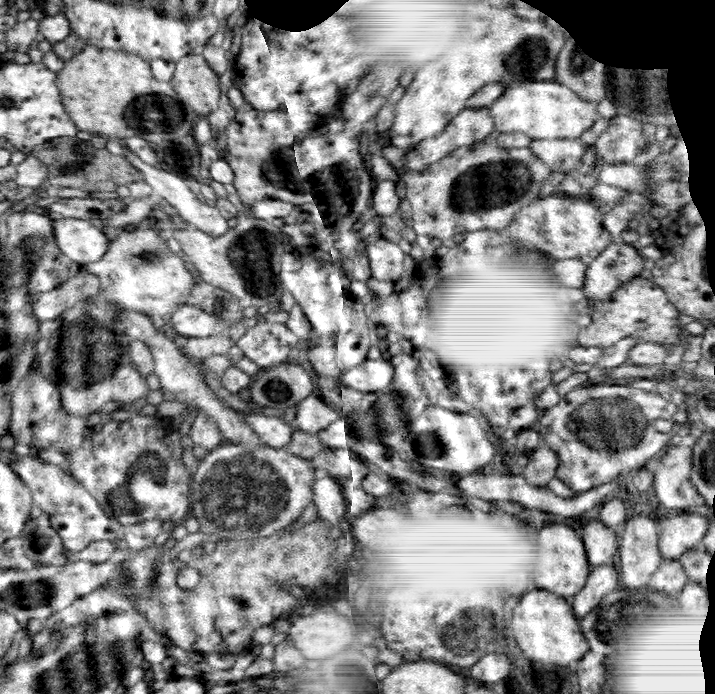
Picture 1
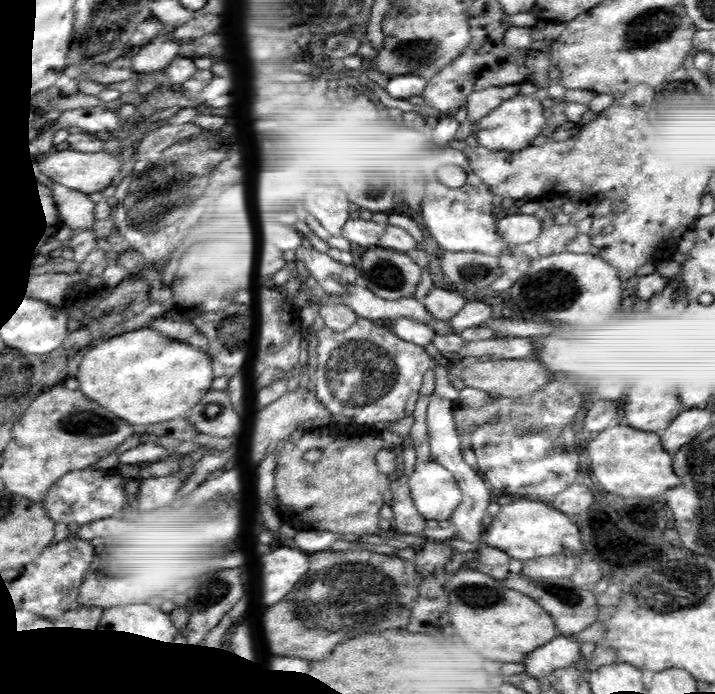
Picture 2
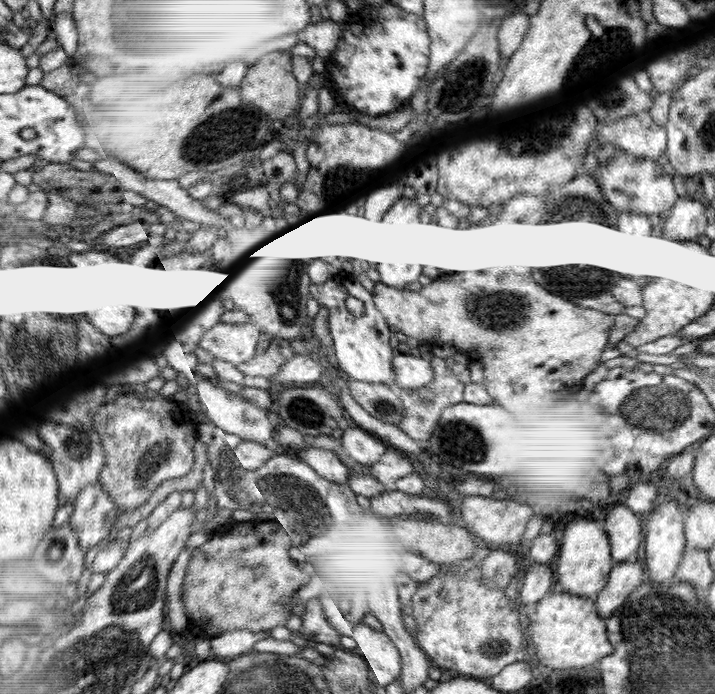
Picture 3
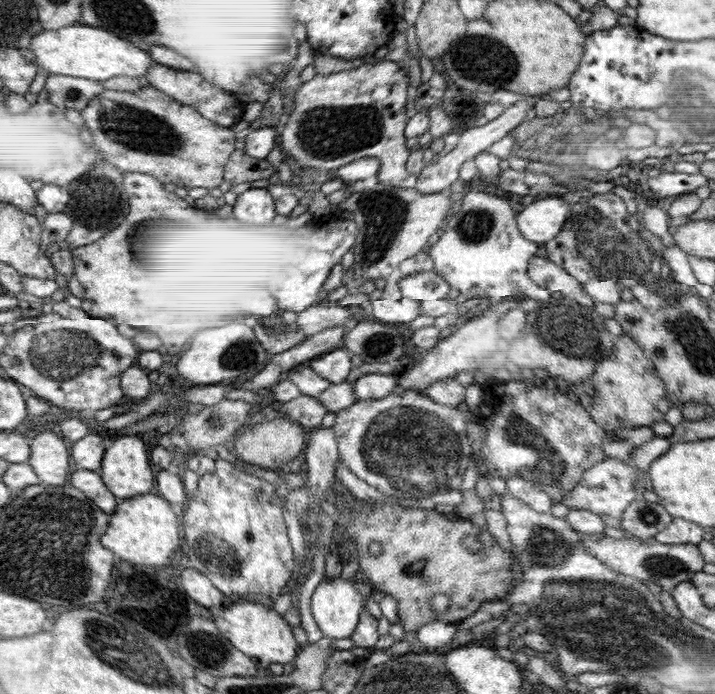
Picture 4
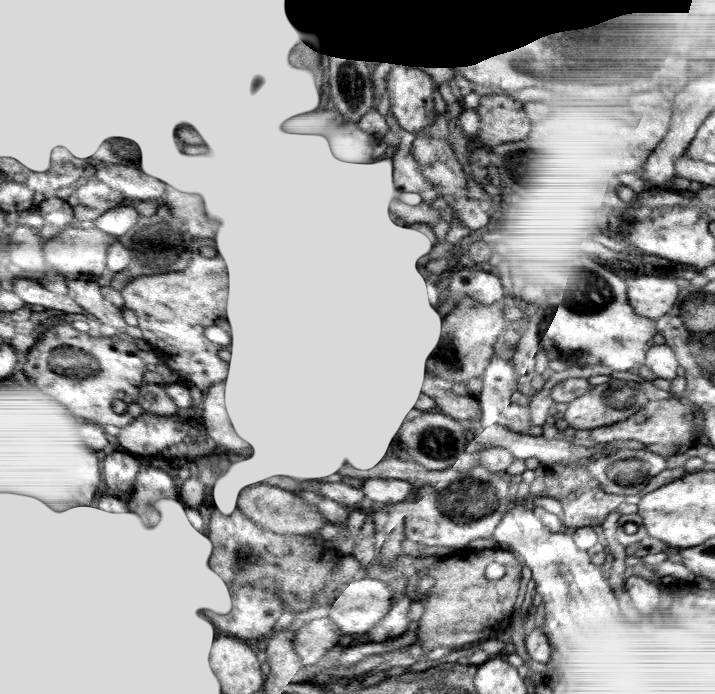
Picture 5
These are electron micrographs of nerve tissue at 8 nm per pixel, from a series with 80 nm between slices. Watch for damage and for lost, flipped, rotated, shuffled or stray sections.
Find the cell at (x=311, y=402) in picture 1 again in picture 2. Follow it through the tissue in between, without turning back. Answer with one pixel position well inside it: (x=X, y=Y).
(x=443, y=303)

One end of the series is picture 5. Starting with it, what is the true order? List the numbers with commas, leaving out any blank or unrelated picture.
5, 2, 3, 4, 1

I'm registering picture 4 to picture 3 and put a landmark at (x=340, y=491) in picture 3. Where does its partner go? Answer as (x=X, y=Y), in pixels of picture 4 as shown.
(x=351, y=412)

